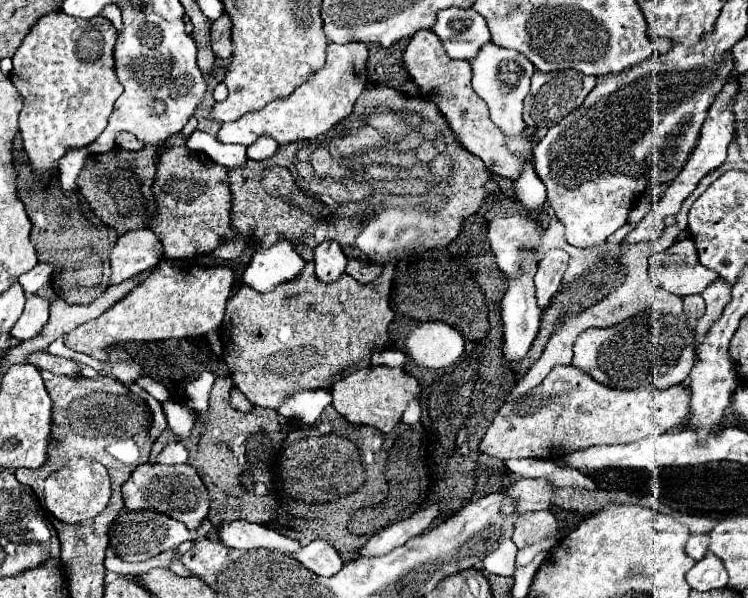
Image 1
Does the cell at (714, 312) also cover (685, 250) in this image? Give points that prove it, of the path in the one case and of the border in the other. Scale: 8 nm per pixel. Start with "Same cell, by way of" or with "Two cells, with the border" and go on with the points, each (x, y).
Two cells, with the border (701, 294), (705, 289), (707, 289), (707, 287), (709, 287), (709, 285), (711, 285), (711, 283), (714, 283), (719, 278)

